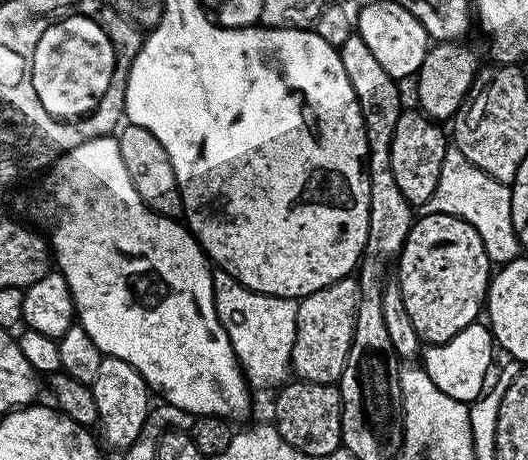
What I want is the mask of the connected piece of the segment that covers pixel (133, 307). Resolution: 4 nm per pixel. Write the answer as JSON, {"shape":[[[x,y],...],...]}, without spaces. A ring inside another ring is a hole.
{"shape":[[[114,134],[102,135],[101,137],[93,137],[89,141],[85,141],[81,145],[77,145],[77,149],[69,149],[66,151],[60,159],[55,160],[50,167],[47,168],[43,179],[39,183],[39,192],[35,195],[35,215],[43,223],[48,223],[55,232],[49,235],[49,246],[53,252],[53,263],[59,272],[65,277],[65,281],[69,285],[71,290],[71,296],[75,302],[75,314],[77,316],[77,323],[82,326],[88,333],[89,337],[93,339],[93,343],[97,345],[104,356],[112,355],[117,357],[121,361],[129,361],[129,365],[133,365],[137,369],[137,373],[141,373],[141,377],[146,381],[148,388],[152,392],[158,393],[160,391],[163,394],[163,399],[167,403],[172,403],[179,411],[188,411],[188,416],[198,417],[201,415],[217,415],[228,421],[235,421],[238,415],[243,415],[251,407],[251,395],[249,390],[249,384],[246,375],[243,373],[243,368],[240,367],[237,357],[233,353],[233,345],[229,341],[229,335],[225,333],[225,329],[221,325],[221,321],[217,317],[217,309],[215,308],[215,298],[213,297],[213,281],[211,276],[213,274],[212,264],[209,262],[206,255],[203,253],[203,248],[199,246],[199,242],[195,240],[195,236],[187,230],[186,226],[182,222],[170,219],[164,215],[158,215],[153,209],[149,209],[145,205],[145,201],[141,201],[141,197],[137,197],[137,189],[133,189],[133,181],[129,178],[129,173],[125,169],[125,161],[121,161],[121,149],[119,148],[118,138]]]}

